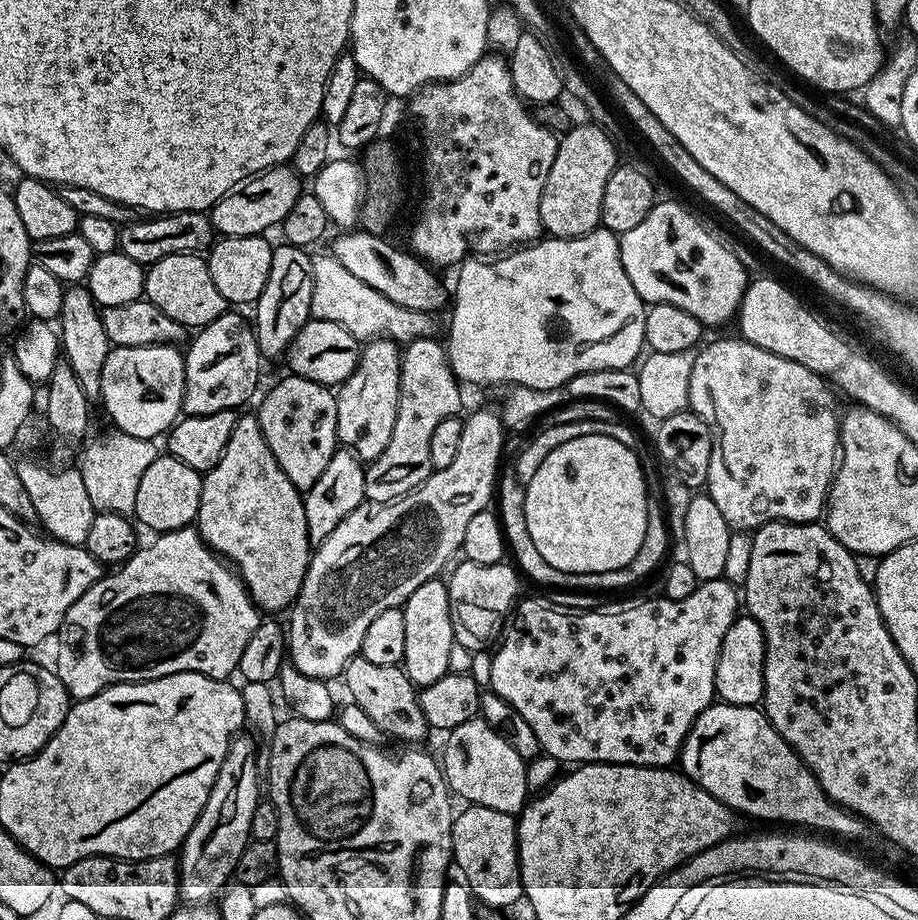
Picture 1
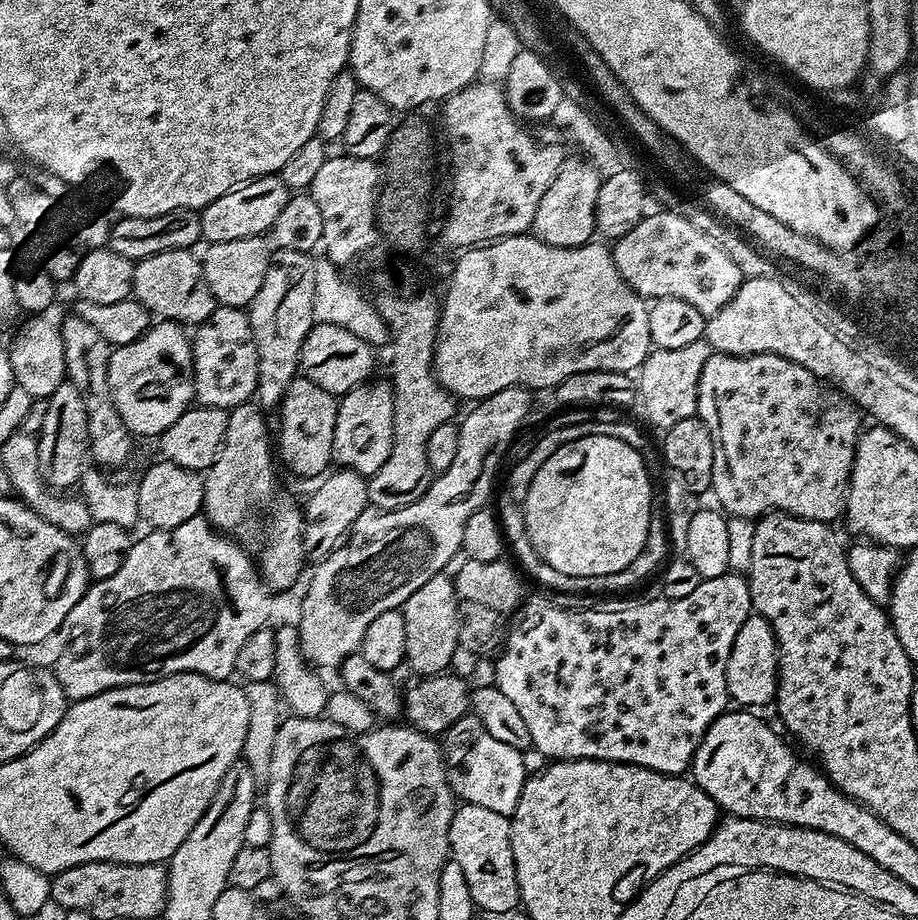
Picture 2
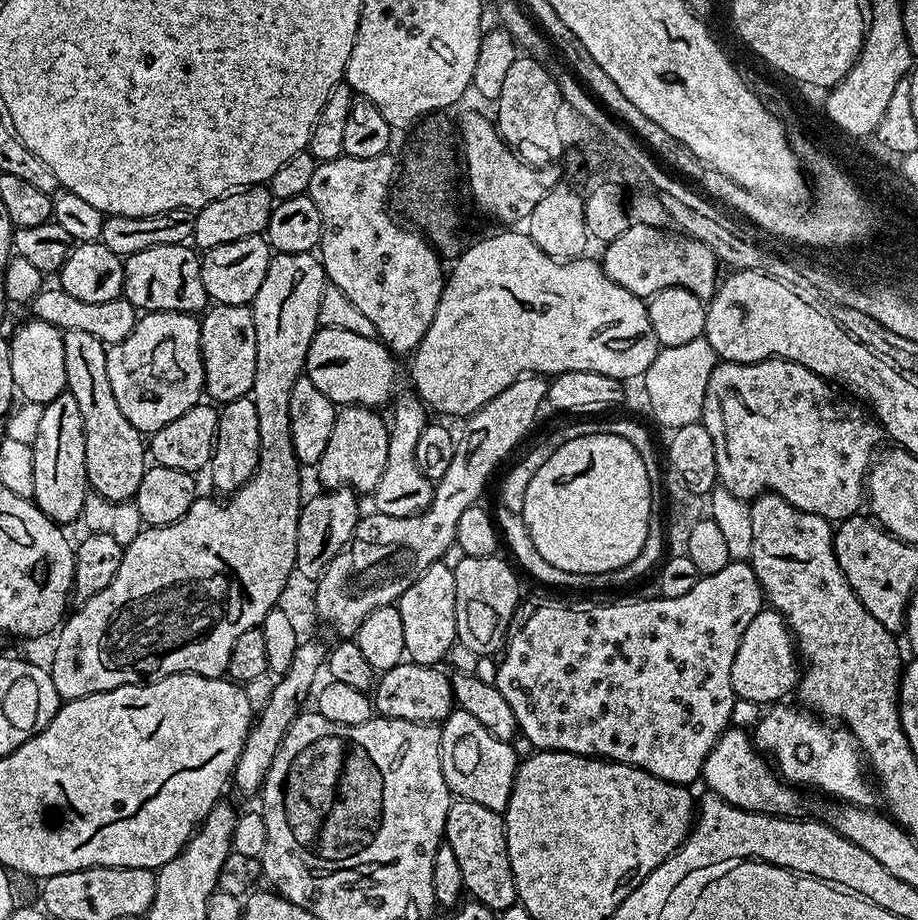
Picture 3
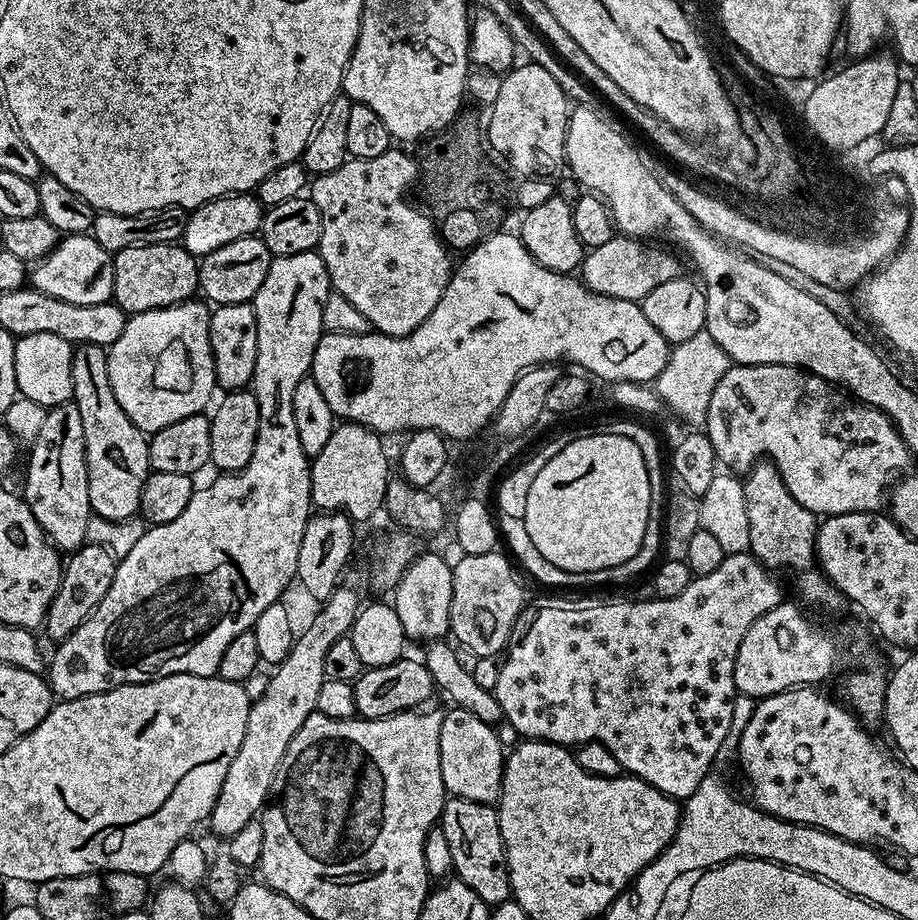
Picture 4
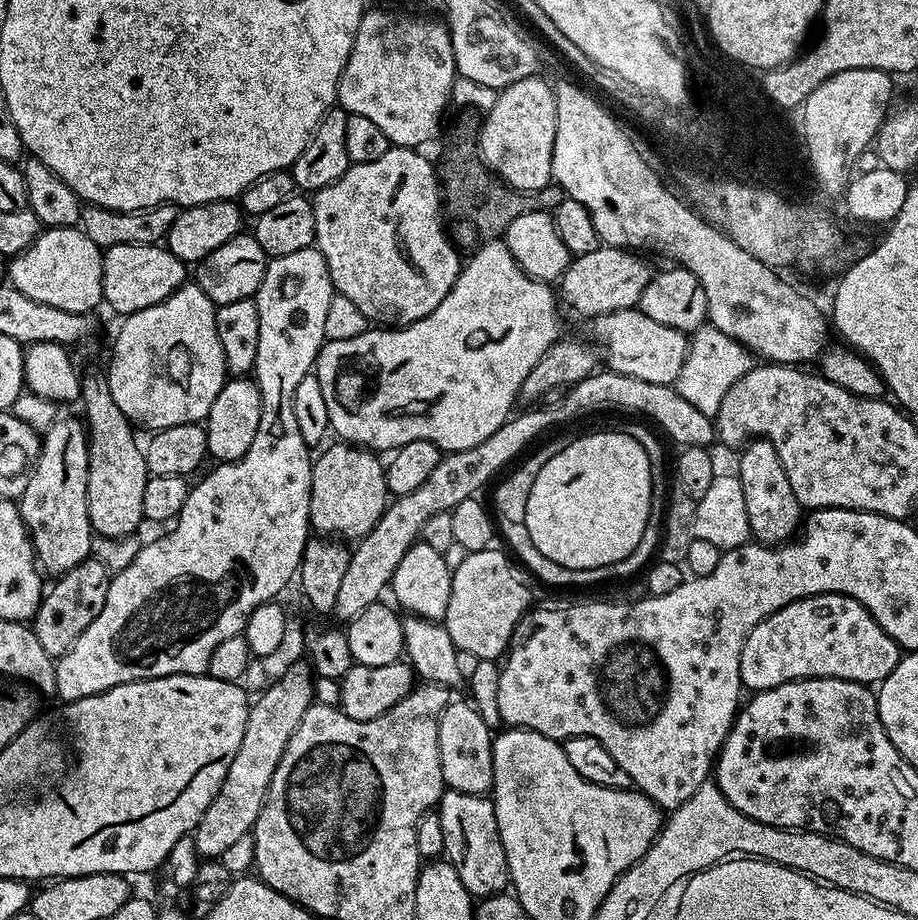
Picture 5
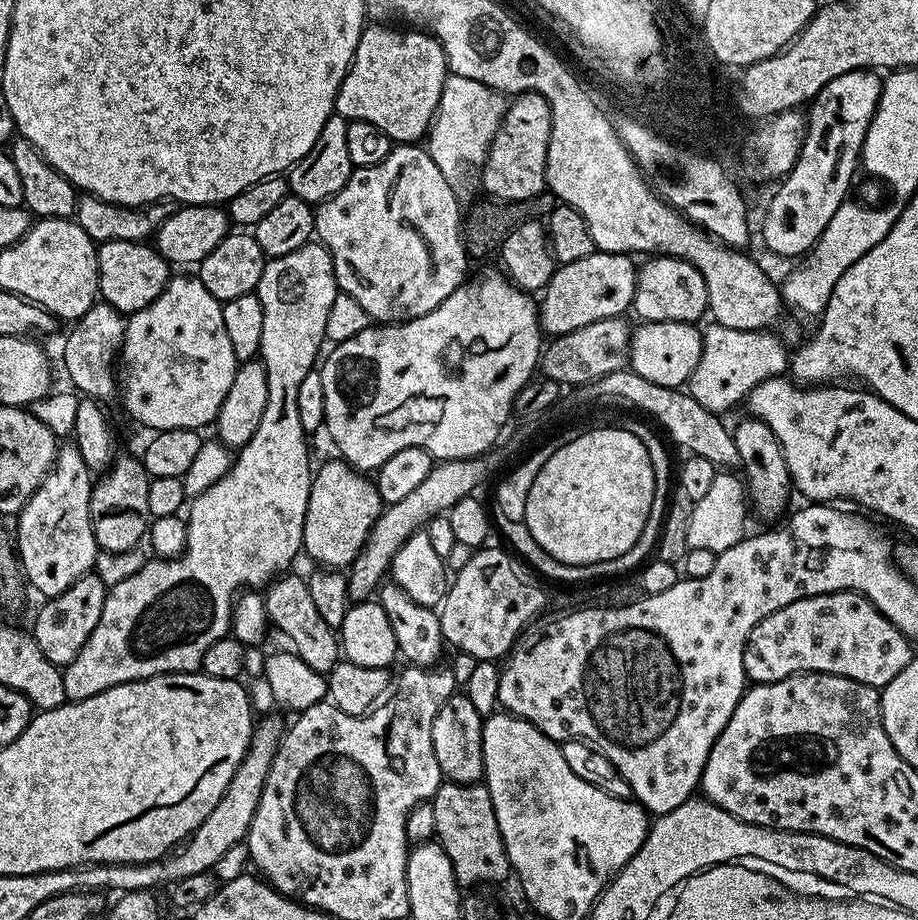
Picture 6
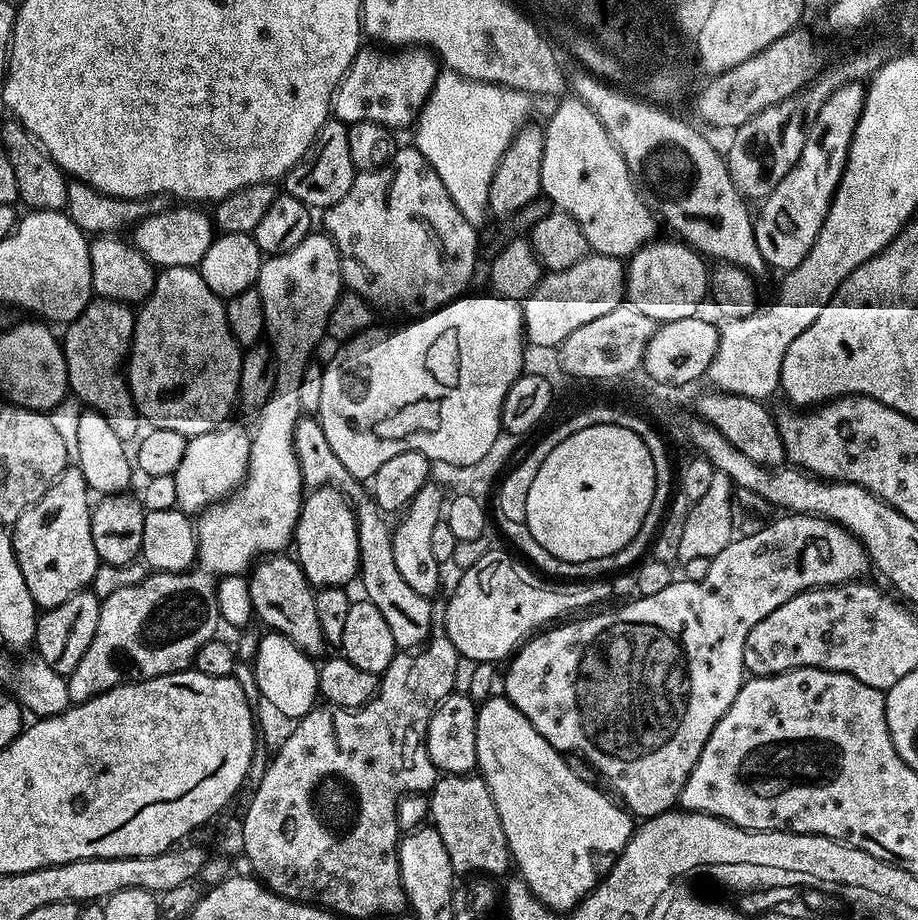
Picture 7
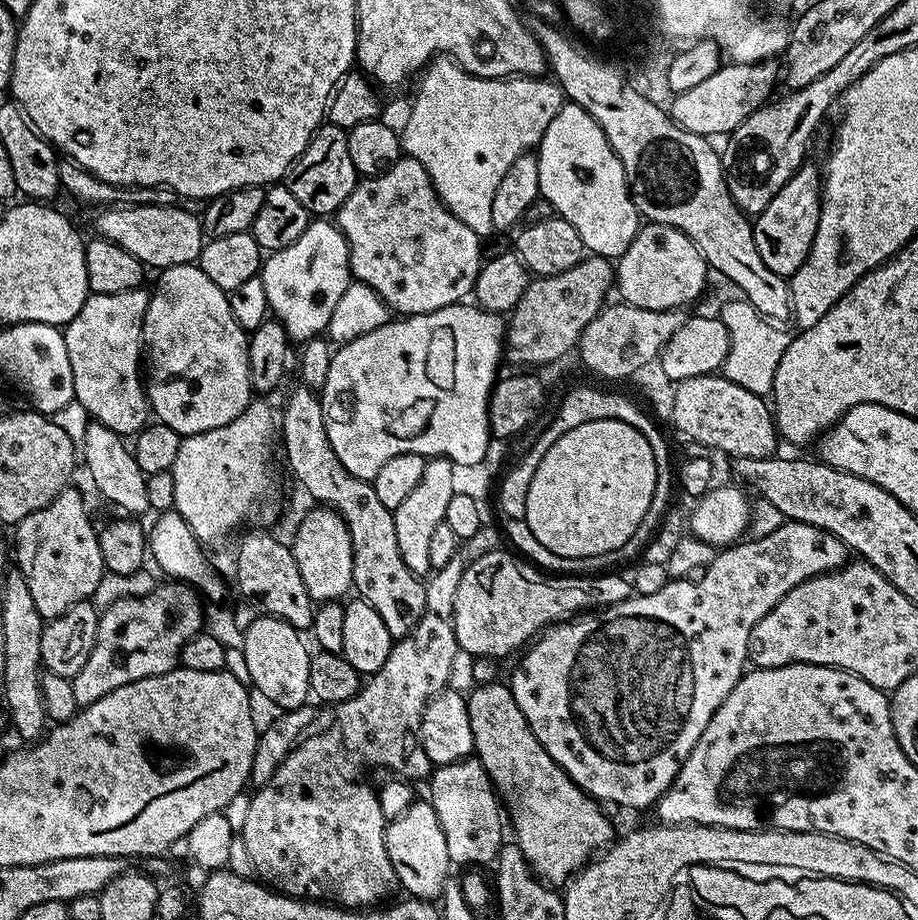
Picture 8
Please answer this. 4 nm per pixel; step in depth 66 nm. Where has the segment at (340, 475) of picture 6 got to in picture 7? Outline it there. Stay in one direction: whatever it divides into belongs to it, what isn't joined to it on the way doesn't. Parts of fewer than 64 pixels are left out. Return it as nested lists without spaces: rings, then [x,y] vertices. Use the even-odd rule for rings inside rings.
[[[314,488],[305,495],[296,523],[295,548],[294,558],[300,563],[300,568],[313,589],[339,588],[347,585],[347,580],[357,579],[360,571],[360,547],[356,514],[348,499],[336,488]]]

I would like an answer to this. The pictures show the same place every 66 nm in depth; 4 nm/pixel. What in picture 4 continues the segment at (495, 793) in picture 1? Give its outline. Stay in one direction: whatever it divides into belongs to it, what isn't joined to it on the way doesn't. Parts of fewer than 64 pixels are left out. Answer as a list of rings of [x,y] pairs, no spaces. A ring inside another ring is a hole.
[[[453,707],[451,711],[443,713],[444,721],[440,731],[444,791],[457,800],[495,805],[502,790],[506,748],[500,745],[496,737],[497,729],[493,725],[482,722],[482,718],[474,718],[474,714],[461,708]]]

